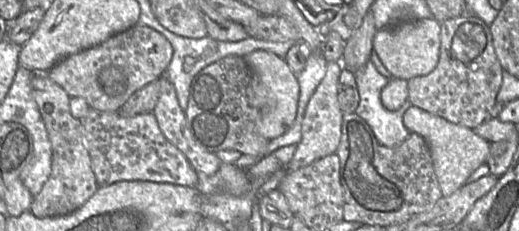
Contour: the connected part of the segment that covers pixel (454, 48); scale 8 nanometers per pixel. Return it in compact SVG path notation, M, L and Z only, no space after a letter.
M463 16L440 23L440 54L435 69L424 76L416 76L408 82L408 99L416 106L445 120L474 129L489 119L502 83L503 68L498 60L490 26L477 16Z

